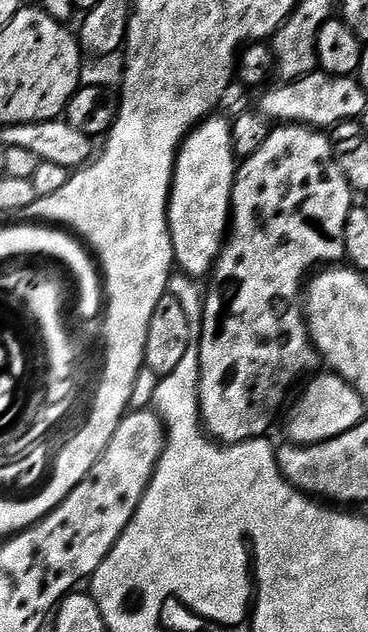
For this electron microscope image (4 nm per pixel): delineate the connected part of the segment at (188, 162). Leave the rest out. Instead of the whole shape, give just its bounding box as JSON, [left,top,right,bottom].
[167,115,237,277]

